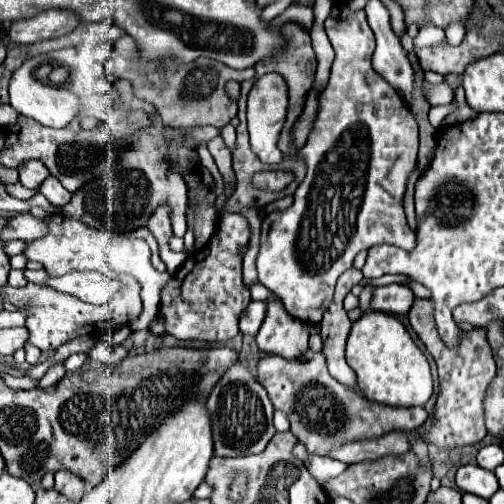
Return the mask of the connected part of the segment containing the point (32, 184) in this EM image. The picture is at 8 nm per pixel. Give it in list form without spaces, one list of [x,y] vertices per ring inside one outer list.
[[[25,161],[17,167],[17,171],[19,171],[19,181],[29,189],[37,189],[49,175],[49,169],[41,161]]]

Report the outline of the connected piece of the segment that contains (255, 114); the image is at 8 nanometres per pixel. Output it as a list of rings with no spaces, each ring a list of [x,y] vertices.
[[[277,73],[259,77],[247,99],[247,121],[249,121],[251,149],[263,163],[278,164],[283,161],[284,154],[277,149],[277,137],[285,123],[285,113],[287,113],[287,85],[283,77]]]

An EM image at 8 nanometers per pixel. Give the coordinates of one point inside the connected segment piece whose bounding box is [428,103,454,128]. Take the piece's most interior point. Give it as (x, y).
(436, 114)

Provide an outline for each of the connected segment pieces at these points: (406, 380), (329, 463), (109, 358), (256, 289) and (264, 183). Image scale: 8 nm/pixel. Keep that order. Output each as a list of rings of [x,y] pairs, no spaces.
[[[381,311],[363,313],[351,327],[347,339],[347,363],[357,373],[359,391],[365,399],[393,407],[425,405],[433,395],[429,363],[399,319]]]
[[[309,455],[309,473],[311,477],[321,485],[325,487],[327,481],[335,479],[341,471],[345,471],[345,463],[339,463],[331,457],[321,457],[321,455]]]
[[[97,341],[97,345],[89,351],[89,357],[103,365],[117,365],[127,355],[129,355],[129,349],[125,349],[123,345],[109,345],[105,341]]]
[[[255,283],[249,291],[251,291],[251,299],[255,299],[255,301],[269,301],[269,299],[275,297],[275,293],[265,289],[261,283]]]
[[[283,171],[257,173],[257,177],[253,177],[253,185],[257,185],[259,189],[273,189],[273,191],[281,191],[291,181],[293,181],[293,175],[291,173],[283,173]]]

